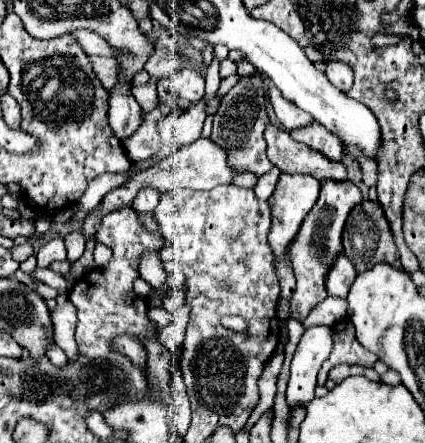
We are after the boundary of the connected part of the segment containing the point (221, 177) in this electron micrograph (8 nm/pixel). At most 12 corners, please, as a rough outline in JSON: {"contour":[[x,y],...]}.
{"contour":[[210,138],[170,154],[108,192],[82,232],[96,234],[106,212],[128,206],[140,184],[160,192],[212,190],[236,170]]}

